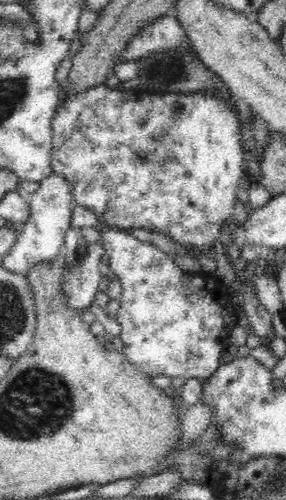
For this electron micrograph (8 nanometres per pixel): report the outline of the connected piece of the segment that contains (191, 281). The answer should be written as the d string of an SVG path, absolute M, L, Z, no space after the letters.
M105 224L99 232L102 253L108 255L109 267L122 286L120 307L115 317L122 326L119 335L123 342L122 353L150 378L161 375L171 379L210 378L220 366L222 353L231 345L230 328L237 322L236 309L228 300L229 286L216 275L182 270L166 251L159 250L144 236L137 239L131 231Z

